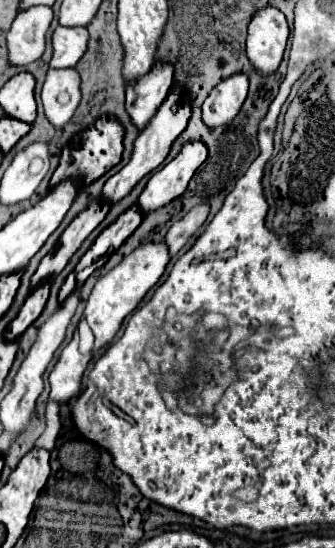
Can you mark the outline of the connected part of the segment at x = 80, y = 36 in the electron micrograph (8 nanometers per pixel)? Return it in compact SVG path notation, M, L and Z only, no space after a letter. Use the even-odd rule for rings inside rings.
M56 27L56 31L52 33L52 45L54 57L50 61L50 67L74 67L86 51L88 31L86 27Z

